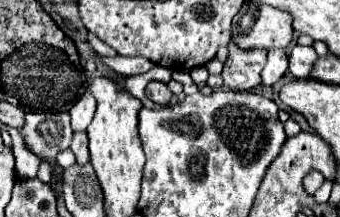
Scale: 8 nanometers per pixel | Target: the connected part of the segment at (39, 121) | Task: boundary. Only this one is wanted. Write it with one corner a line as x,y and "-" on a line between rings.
28,113
26,125
20,129
28,149
40,159
54,159
70,147
72,129
68,113

